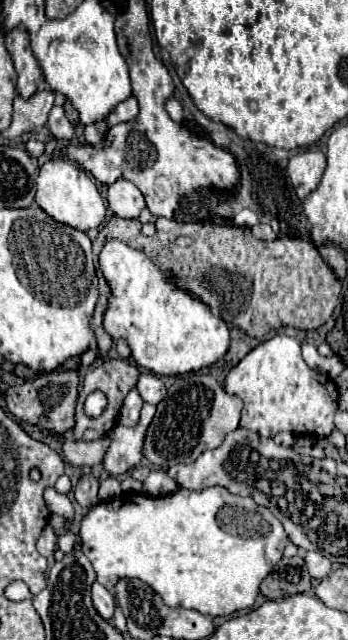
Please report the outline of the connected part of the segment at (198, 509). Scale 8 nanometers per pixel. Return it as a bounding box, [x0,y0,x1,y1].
[79,485,289,617]

